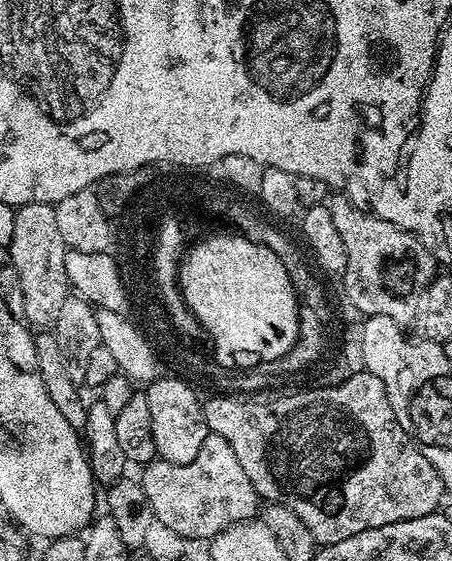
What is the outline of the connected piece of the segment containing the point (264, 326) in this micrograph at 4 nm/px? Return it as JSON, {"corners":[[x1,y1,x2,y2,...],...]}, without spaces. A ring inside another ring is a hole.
{"corners":[[239,232,230,233,203,238,184,253,178,271,183,299,195,314,196,320,203,325,210,345,215,346,222,363,232,360,275,361,289,353,298,339,300,301,295,296,289,272,285,272,285,264,281,264,277,252]]}

